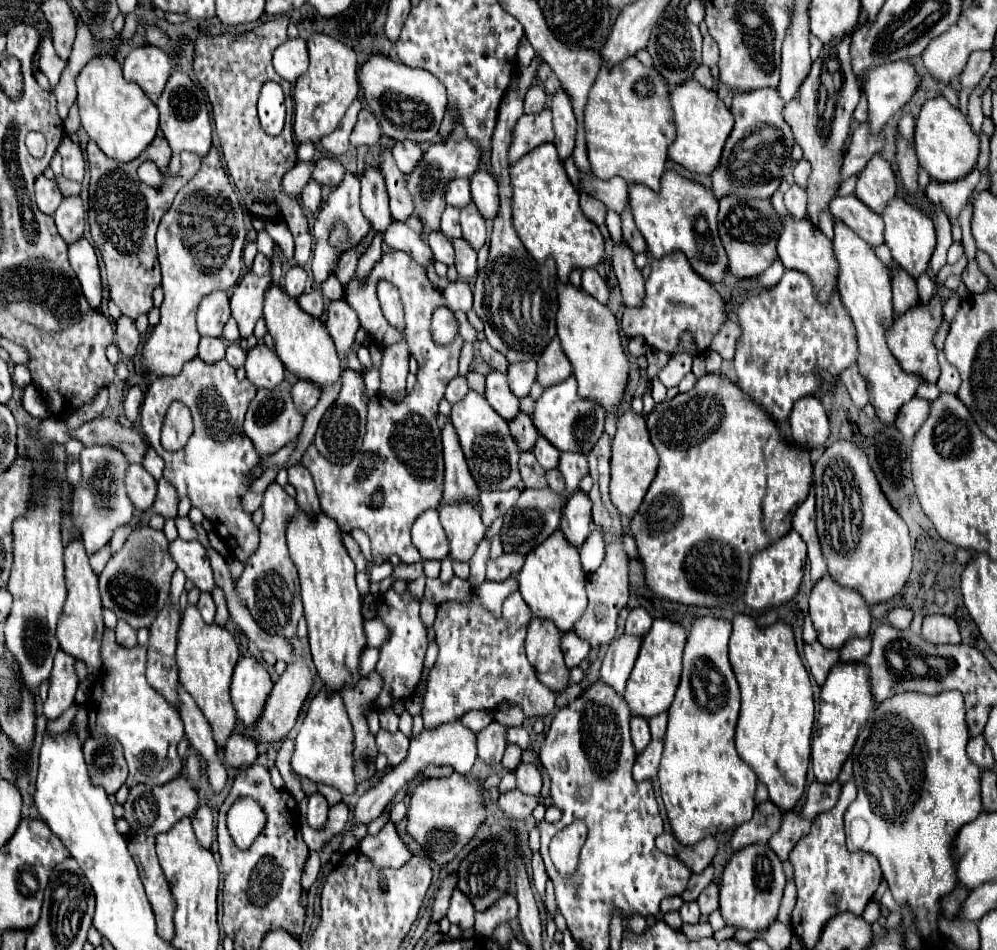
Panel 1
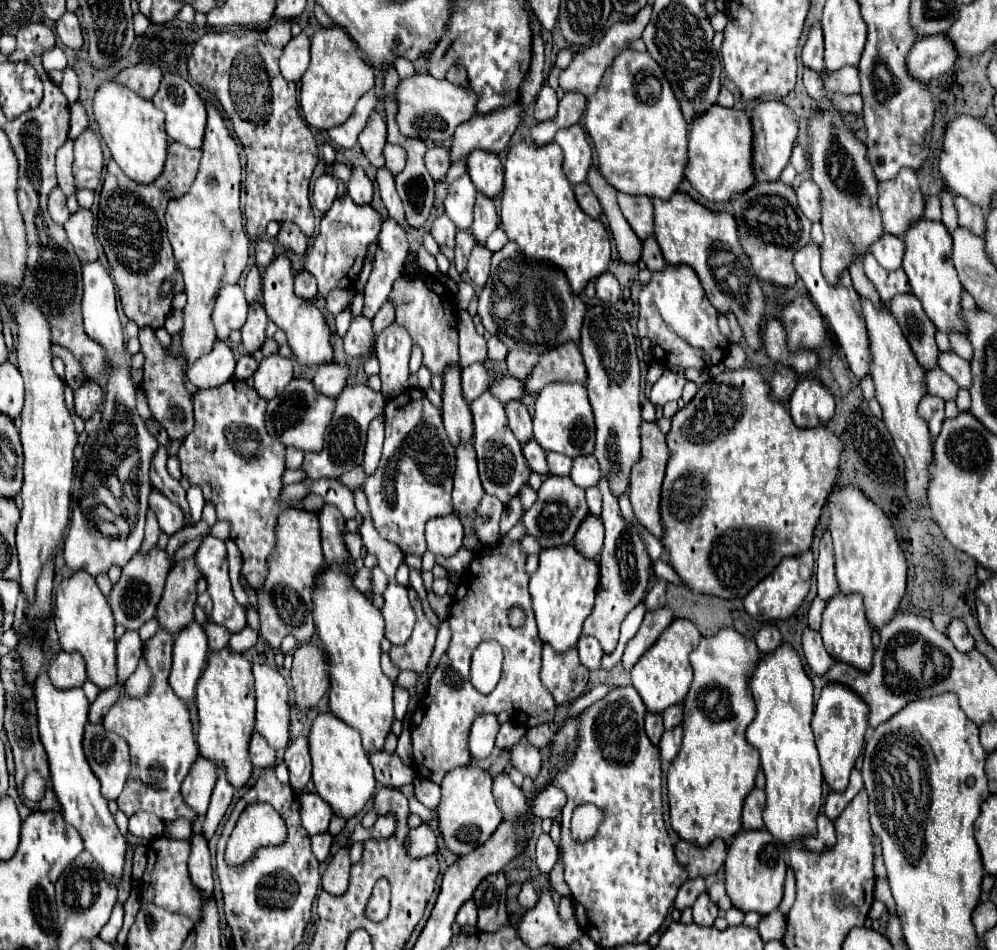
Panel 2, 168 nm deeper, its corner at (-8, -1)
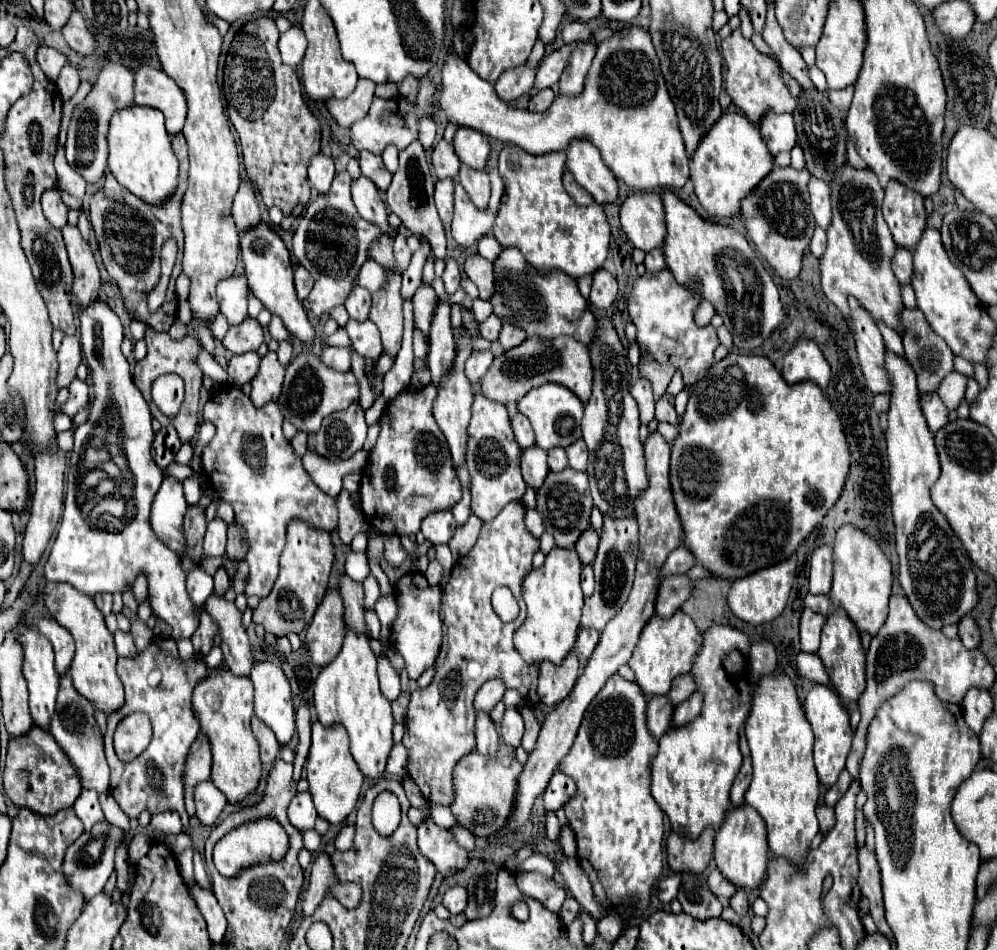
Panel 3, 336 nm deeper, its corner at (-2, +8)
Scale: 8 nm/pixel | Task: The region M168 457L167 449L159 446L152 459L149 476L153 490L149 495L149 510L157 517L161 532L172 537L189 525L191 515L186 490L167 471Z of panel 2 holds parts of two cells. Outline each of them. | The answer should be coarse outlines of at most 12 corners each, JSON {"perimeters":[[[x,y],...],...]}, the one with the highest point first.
{"perimeters":[[[159,446],[149,471],[151,484],[180,505],[187,522],[186,490],[167,471],[167,449]],[[153,488],[149,510],[172,537],[189,525],[180,505]]]}

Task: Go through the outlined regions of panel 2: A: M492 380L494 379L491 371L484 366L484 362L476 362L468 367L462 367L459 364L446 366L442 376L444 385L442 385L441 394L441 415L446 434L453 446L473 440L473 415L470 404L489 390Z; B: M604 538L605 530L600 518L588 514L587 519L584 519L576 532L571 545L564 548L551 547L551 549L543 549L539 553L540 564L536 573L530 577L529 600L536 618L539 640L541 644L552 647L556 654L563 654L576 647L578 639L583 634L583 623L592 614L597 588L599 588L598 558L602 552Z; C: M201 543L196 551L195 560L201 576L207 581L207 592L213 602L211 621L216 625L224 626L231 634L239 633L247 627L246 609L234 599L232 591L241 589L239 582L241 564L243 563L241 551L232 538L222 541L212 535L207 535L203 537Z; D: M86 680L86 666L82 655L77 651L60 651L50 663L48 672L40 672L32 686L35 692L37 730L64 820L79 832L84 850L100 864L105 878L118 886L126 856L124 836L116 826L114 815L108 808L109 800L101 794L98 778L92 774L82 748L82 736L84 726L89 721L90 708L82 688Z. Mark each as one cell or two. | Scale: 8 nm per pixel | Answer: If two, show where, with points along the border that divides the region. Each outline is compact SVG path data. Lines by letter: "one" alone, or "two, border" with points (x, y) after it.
A: two, border (463, 367), (460, 374), (461, 391), (469, 404)
B: two, border (571, 545), (586, 558), (597, 561)
C: two, border (225, 541), (228, 578), (233, 589)
D: two, border (47, 673), (55, 686), (63, 688), (81, 687)

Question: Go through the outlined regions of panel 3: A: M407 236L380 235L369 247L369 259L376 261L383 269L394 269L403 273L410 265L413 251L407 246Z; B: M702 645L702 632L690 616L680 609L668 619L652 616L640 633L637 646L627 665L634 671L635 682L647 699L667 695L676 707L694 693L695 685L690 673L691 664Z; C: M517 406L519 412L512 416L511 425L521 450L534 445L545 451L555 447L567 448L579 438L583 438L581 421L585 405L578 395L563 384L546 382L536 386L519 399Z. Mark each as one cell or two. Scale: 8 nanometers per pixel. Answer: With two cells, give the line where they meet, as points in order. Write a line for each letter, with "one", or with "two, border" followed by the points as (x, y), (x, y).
A: two, border (394, 235), (393, 252), (394, 268)
B: two, border (688, 674), (680, 674), (670, 684), (667, 694)
C: two, border (519, 411), (530, 422), (535, 444)

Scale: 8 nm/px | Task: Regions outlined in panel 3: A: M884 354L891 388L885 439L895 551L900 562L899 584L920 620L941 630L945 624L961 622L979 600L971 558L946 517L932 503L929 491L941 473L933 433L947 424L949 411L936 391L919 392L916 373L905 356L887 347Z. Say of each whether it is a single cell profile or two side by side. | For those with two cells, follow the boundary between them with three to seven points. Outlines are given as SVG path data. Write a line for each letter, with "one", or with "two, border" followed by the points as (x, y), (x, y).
A: two, border (921, 393), (921, 412), (927, 427), (933, 432)

